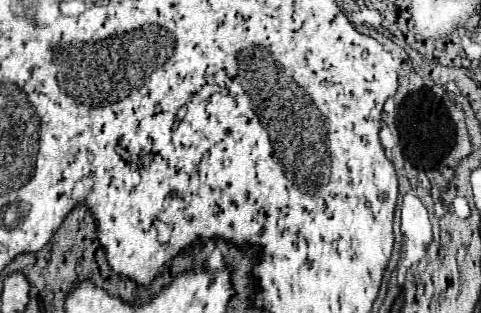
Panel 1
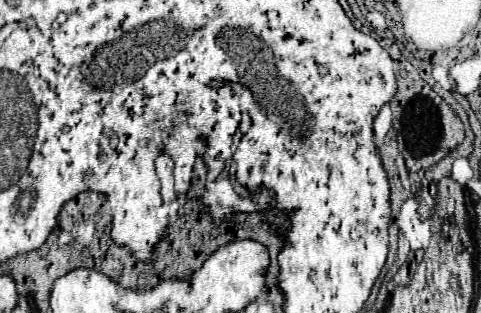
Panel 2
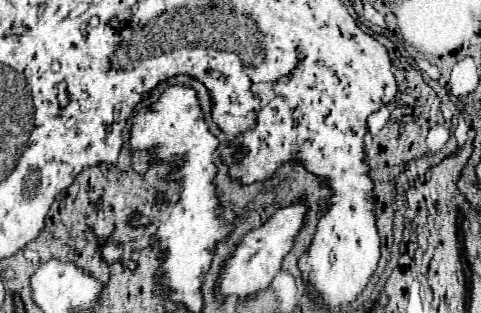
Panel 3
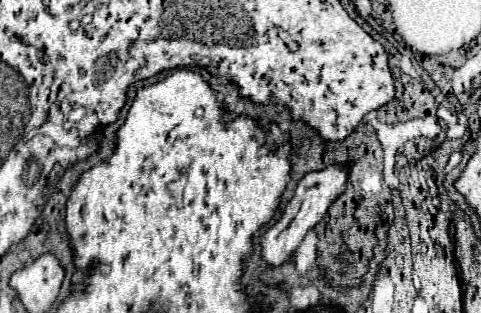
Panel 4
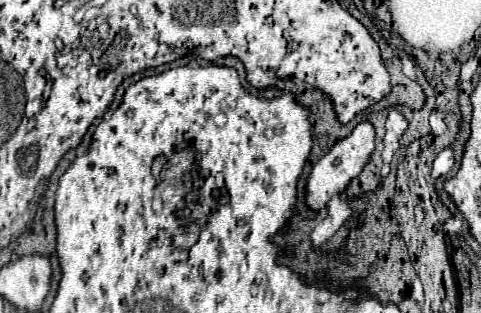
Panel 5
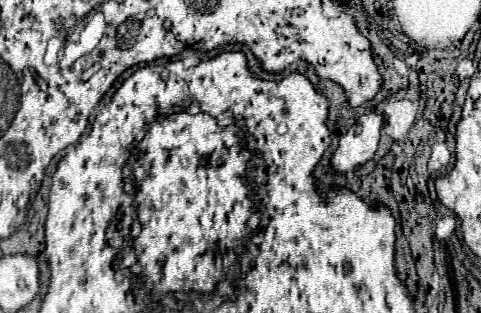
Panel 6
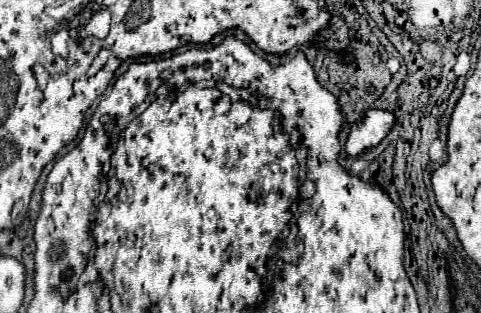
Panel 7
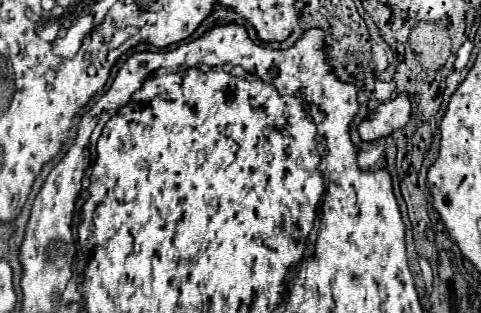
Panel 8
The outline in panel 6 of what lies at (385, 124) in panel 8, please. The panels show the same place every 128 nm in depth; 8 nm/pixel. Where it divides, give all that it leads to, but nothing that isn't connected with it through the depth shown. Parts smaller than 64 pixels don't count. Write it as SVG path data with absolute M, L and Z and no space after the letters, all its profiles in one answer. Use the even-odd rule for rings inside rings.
M368 112L360 116L356 124L352 124L350 130L340 138L340 144L330 158L332 172L348 174L366 164L376 152L380 140L380 128L382 128L380 114Z

